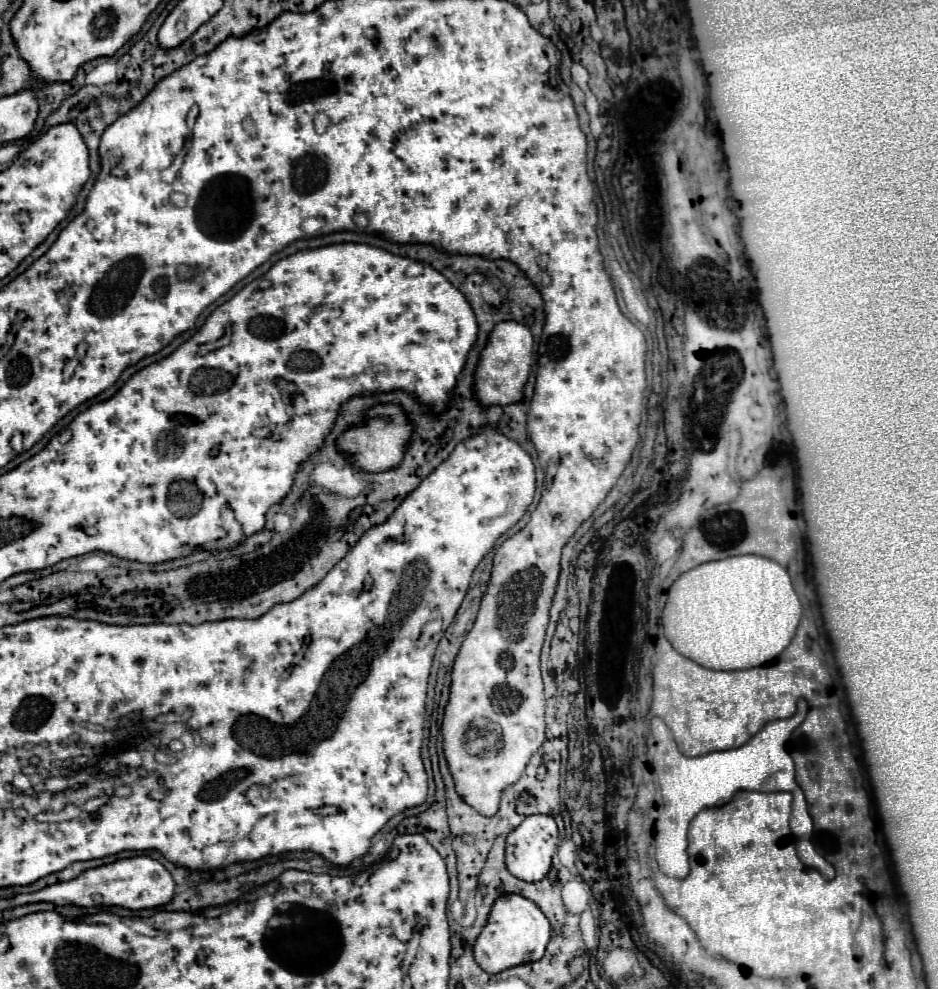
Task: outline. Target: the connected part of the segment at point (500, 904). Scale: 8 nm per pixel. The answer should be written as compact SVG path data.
M502 895L494 901L488 923L474 945L474 959L484 971L500 973L516 965L538 961L544 955L548 941L550 923L538 905L520 895Z

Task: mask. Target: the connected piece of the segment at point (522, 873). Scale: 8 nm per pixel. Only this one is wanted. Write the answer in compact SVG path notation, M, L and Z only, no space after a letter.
M530 815L526 817L506 839L506 867L522 881L540 881L552 867L552 855L558 847L558 827L550 815Z

